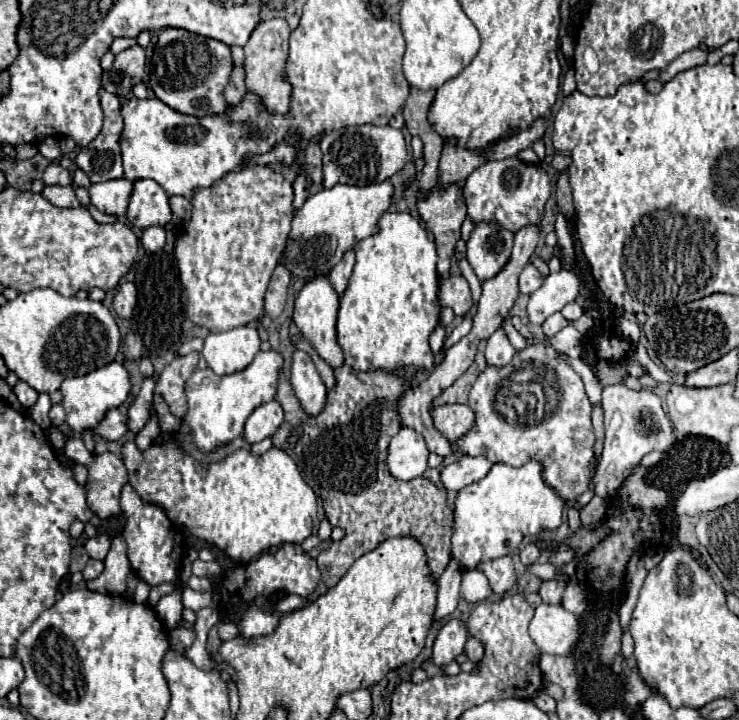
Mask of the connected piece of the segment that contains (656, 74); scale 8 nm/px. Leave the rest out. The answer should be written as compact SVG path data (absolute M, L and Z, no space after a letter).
M696 48L696 50L688 50L684 54L680 54L678 58L674 58L664 70L650 70L648 74L644 74L642 80L660 80L660 82L670 82L678 72L684 72L684 70L690 70L690 68L696 68L700 64L706 62L706 54Z

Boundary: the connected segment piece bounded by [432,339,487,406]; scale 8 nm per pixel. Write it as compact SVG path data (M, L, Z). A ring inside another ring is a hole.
M480 340L478 344L478 352L476 352L476 360L474 364L452 384L449 388L444 390L432 406L440 406L440 404L465 404L468 402L468 392L474 384L474 380L478 378L478 374L486 368L486 360L484 360L484 346L486 346L487 340Z

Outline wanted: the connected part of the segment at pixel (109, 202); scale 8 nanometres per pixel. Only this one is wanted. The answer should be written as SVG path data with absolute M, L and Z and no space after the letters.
M126 178L90 184L90 188L88 188L90 202L106 214L124 216L126 208L128 208L130 194L132 194L132 186L134 186L134 182L126 180Z

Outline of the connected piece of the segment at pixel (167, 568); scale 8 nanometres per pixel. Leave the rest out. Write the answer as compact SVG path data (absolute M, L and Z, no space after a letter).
M130 484L122 488L120 508L126 518L122 536L126 540L128 560L134 574L142 578L144 582L148 582L150 586L158 586L162 582L174 582L178 576L178 566L180 566L180 536L174 530L172 522L168 520L166 512L156 504L142 502L142 498L134 492Z

